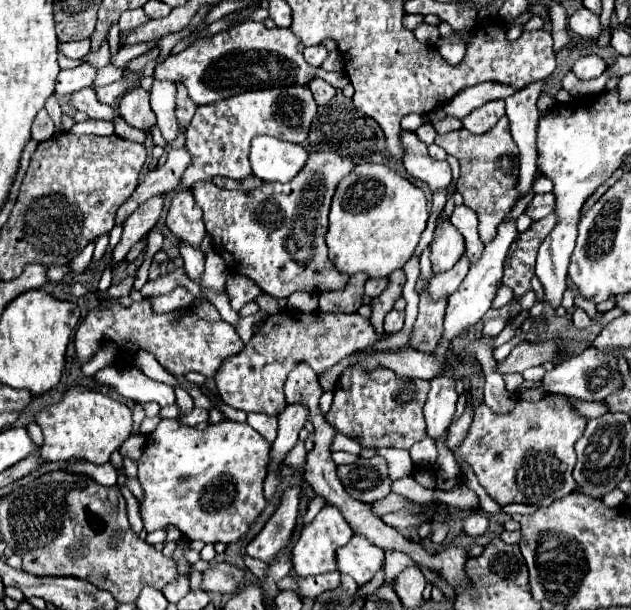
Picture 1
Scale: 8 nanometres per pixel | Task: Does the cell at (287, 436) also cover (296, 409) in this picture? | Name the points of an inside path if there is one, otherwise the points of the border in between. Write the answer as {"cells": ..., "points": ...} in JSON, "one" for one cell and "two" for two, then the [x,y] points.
{"cells":"one","points":[[289,415]]}

